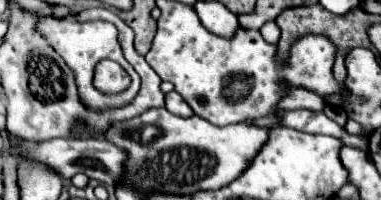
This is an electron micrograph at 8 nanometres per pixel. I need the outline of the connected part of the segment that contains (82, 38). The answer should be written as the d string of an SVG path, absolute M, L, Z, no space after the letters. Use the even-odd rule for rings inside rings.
M41 18L39 30L49 38L51 46L63 56L63 60L75 72L79 96L81 96L83 104L87 104L89 108L95 108L95 110L103 110L103 108L117 108L117 106L123 106L123 104L133 100L133 96L139 90L139 76L131 68L131 64L123 58L121 46L117 42L117 28L111 22L83 22L81 24L81 22L75 22L75 20L69 20L69 18L63 18L63 20ZM101 60L115 60L125 68L125 72L131 76L131 84L129 84L127 90L117 92L117 94L105 94L105 92L101 92L93 86L93 70L95 70L95 64L99 64Z

